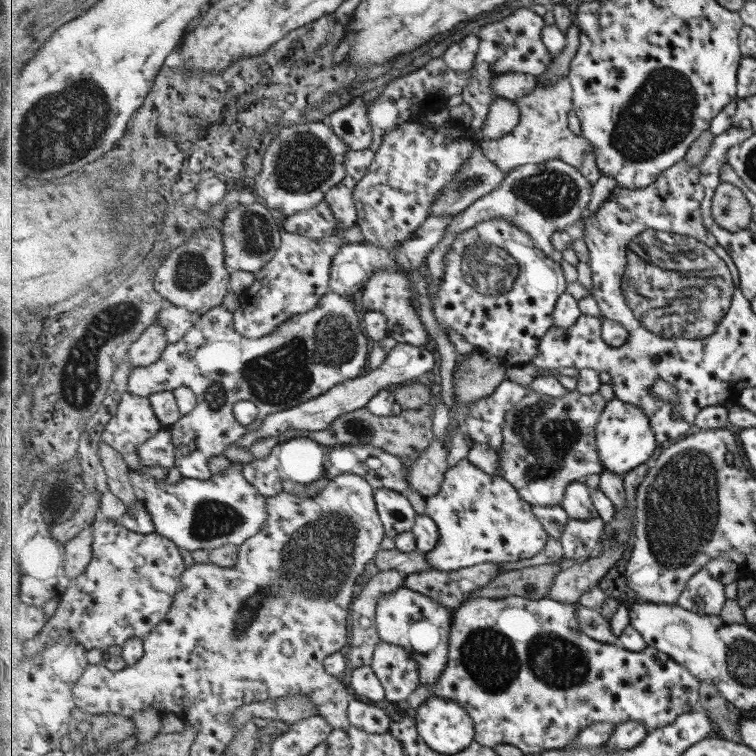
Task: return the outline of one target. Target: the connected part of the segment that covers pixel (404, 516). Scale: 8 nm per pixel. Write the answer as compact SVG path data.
M379 488L376 489L376 503L378 511L380 512L380 517L384 522L386 536L394 539L402 532L413 530L418 512L415 510L415 507L412 505L412 502L408 497L403 496L403 494L393 490L392 488Z

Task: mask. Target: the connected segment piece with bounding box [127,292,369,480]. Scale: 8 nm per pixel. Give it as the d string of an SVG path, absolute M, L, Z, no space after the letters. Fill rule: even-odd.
M329 292L328 294L325 294L324 299L320 301L320 304L313 311L307 312L303 315L298 315L294 319L290 319L285 322L285 324L281 325L281 328L278 328L278 330L270 336L263 337L261 339L251 339L245 338L244 336L241 336L241 334L237 333L235 326L233 326L233 313L229 312L229 310L225 310L225 308L221 308L221 306L217 306L216 308L213 308L213 311L209 311L209 313L205 315L197 316L194 327L183 337L183 340L176 343L169 343L169 347L167 347L166 352L157 360L157 362L155 362L155 364L152 366L149 365L148 367L133 368L132 373L129 376L127 390L131 394L140 397L150 397L156 392L173 391L181 386L188 386L191 390L195 391L198 398L197 406L189 414L182 415L182 417L174 425L170 425L166 427L166 429L171 433L175 446L178 446L178 452L176 454L176 468L181 472L181 474L184 477L209 480L214 476L209 468L209 459L222 455L223 452L227 450L227 446L235 444L237 440L244 437L246 434L249 434L251 431L256 431L261 428L261 426L265 424L265 420L271 415L277 414L277 412L283 412L283 410L291 410L291 408L295 408L295 406L299 406L308 400L316 399L318 396L331 391L336 385L347 380L353 380L354 378L359 377L359 374L363 374L361 370L363 370L363 366L367 364L367 356L369 356L369 340L367 340L367 336L363 334L361 320L359 320L359 315L362 314L362 312L355 312L355 308L360 308L360 306L355 306L355 302L349 302L349 298L347 297ZM242 400L255 402L260 411L257 420L249 426L241 424L234 418L234 406L237 402L241 402Z

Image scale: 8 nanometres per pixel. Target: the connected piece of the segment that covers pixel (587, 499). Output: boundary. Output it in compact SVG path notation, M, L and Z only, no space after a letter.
M575 481L568 486L562 507L571 519L591 520L599 517L592 499L592 488L584 481Z

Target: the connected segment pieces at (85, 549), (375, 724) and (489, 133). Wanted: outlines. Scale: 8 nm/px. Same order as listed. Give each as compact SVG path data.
M85 527L75 538L66 542L64 569L70 579L81 576L92 561L94 528Z
M353 699L348 708L349 718L352 726L363 729L370 733L386 733L390 730L391 718L387 716L387 711L378 708L371 703Z
M501 97L495 99L489 105L490 111L486 118L486 124L480 131L474 132L474 139L479 144L485 140L499 140L505 135L516 130L521 120L521 109L515 101L509 101Z

